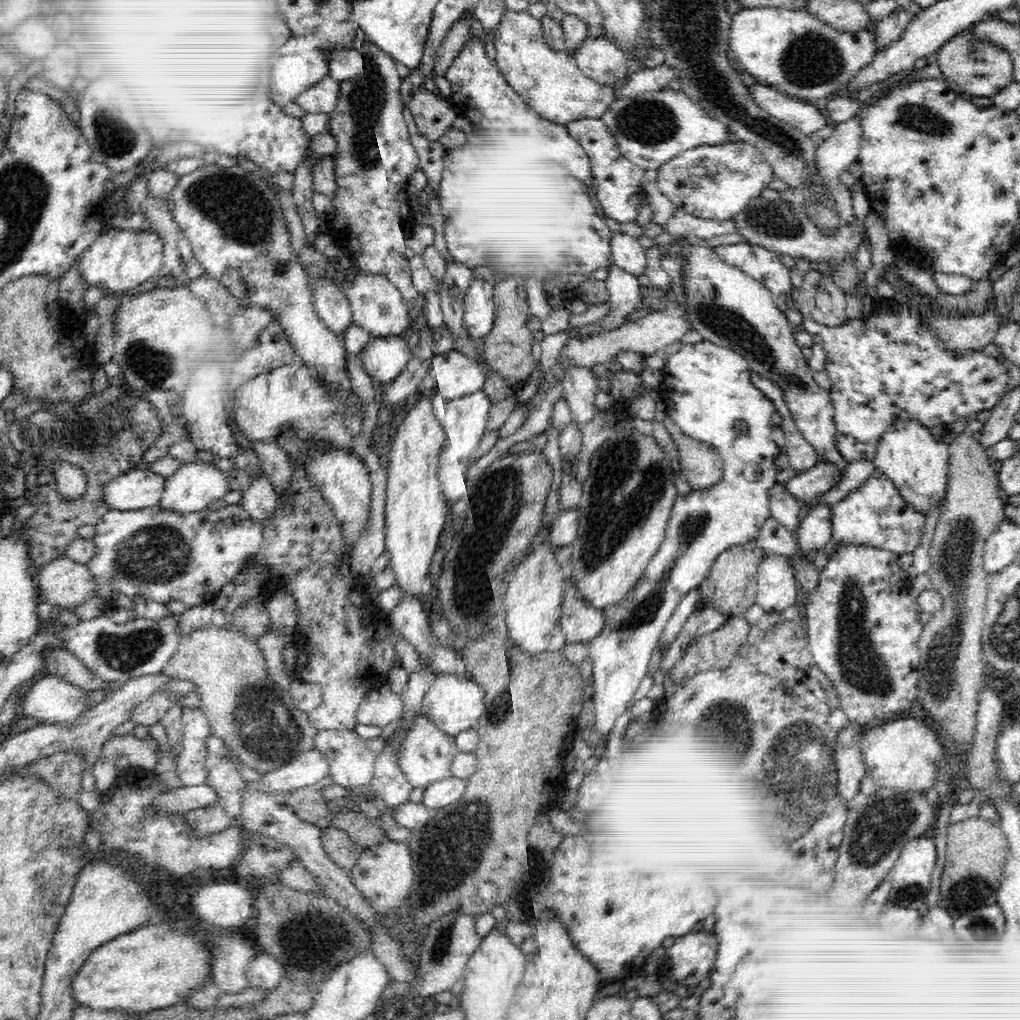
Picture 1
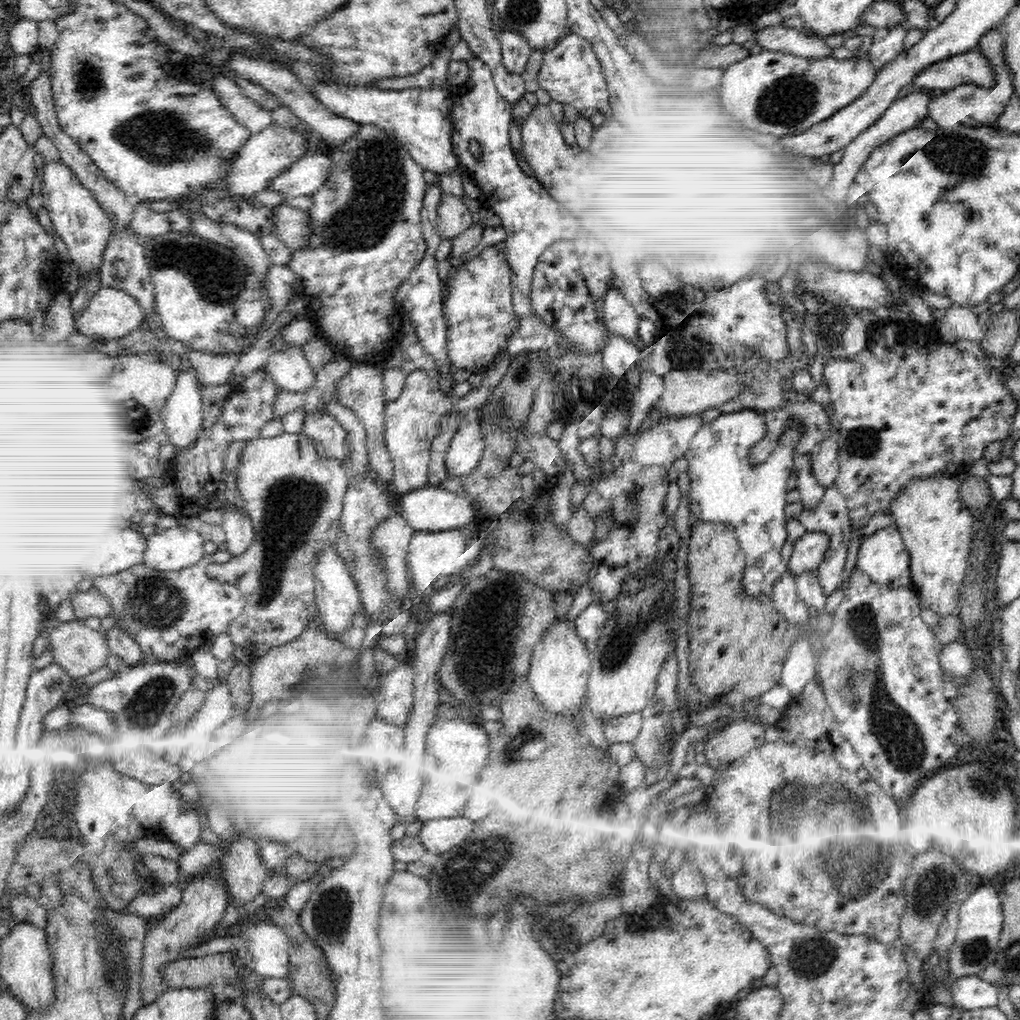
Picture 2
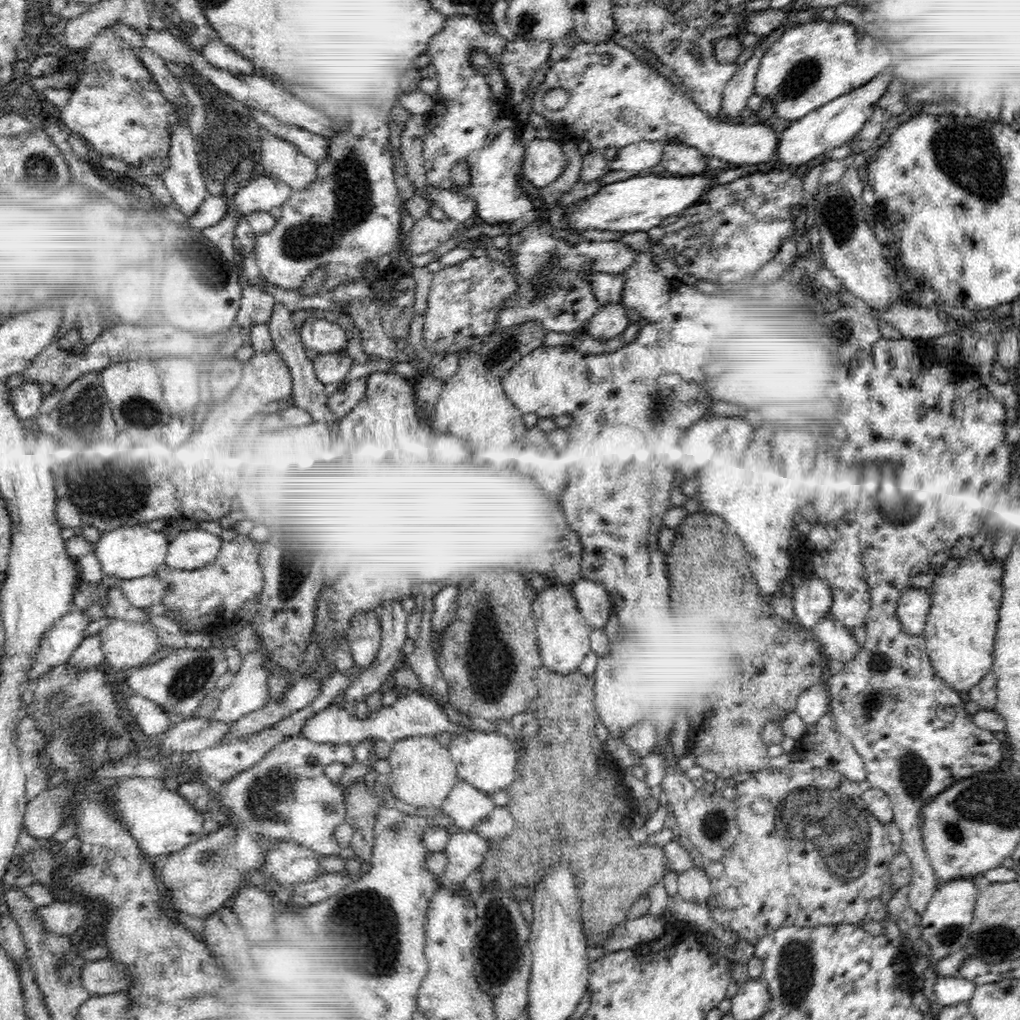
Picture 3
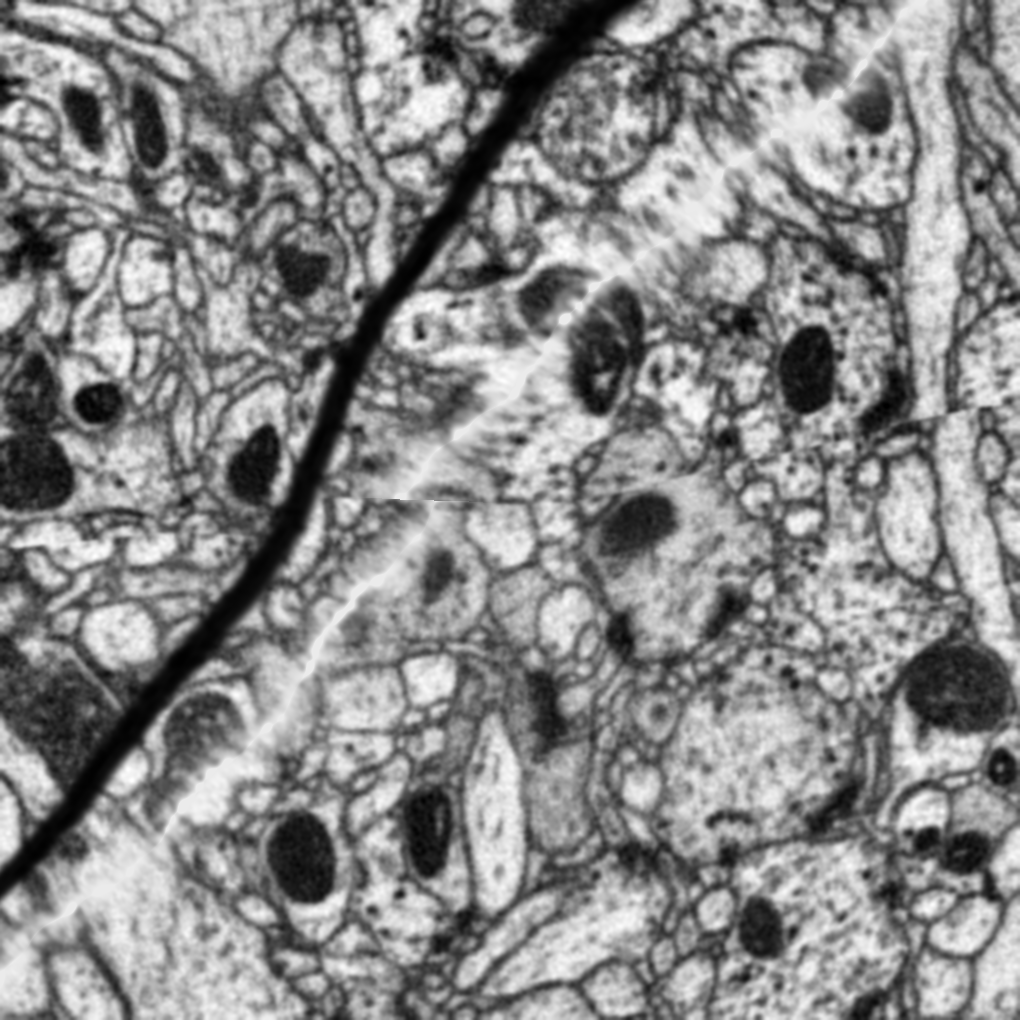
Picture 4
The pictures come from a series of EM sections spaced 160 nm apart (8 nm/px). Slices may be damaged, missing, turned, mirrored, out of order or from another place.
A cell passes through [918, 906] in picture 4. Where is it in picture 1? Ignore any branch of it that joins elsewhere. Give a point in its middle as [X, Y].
[904, 923]

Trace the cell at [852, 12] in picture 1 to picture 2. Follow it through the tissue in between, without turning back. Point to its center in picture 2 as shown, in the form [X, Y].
[780, 38]

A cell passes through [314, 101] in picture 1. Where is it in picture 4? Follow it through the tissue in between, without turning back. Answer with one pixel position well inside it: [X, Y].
[175, 191]

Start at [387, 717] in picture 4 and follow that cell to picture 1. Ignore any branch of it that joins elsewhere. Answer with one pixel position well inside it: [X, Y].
[381, 707]

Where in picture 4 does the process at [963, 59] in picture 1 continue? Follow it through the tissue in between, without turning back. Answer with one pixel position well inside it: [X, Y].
[855, 47]

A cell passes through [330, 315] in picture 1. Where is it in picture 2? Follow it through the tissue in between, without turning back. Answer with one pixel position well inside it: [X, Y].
[288, 368]

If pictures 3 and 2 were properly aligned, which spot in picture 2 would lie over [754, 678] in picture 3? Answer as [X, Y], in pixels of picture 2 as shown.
[747, 658]

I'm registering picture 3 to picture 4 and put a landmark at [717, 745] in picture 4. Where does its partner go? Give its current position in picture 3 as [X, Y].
[769, 847]

